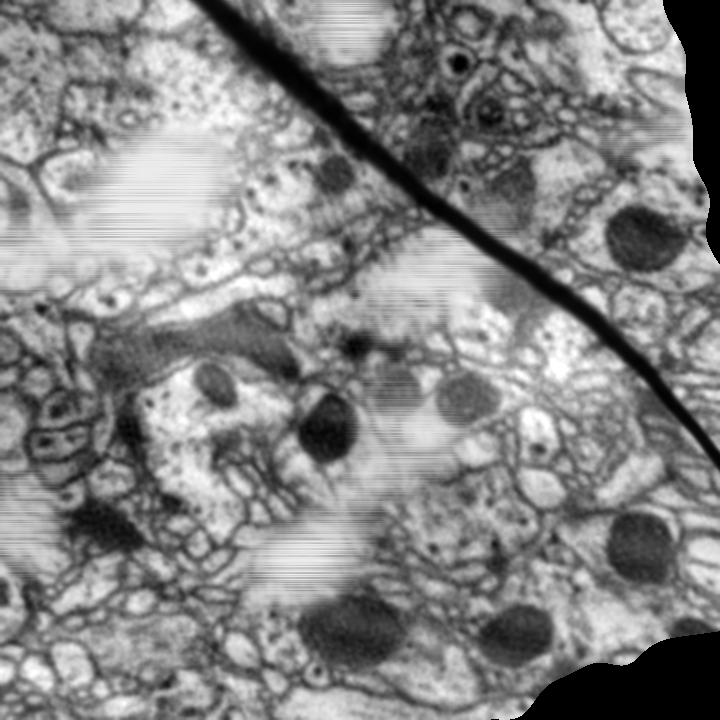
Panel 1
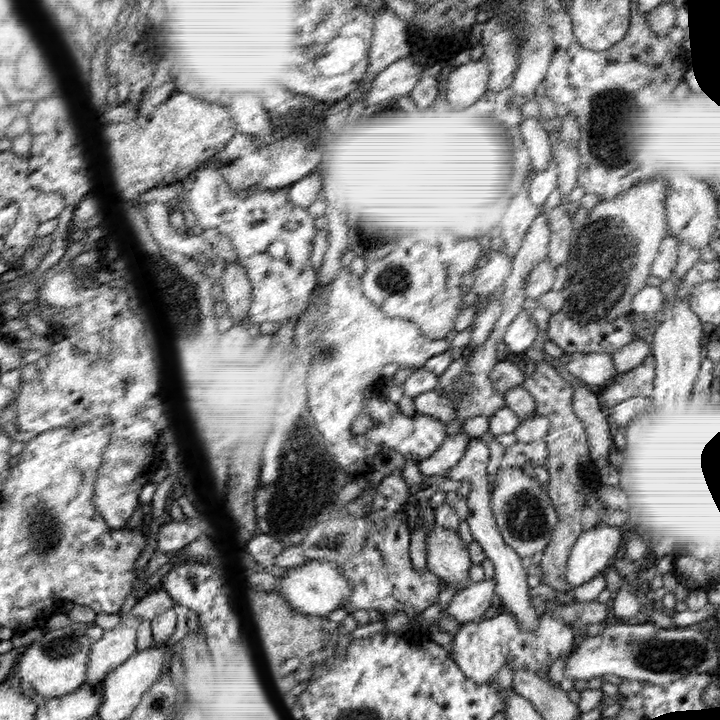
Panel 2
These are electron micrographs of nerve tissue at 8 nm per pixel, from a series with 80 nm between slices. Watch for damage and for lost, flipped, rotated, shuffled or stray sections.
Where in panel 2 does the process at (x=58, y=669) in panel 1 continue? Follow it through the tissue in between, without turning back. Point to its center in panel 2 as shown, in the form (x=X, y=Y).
(x=596, y=549)

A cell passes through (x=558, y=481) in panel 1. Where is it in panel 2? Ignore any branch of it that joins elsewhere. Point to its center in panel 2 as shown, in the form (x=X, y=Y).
(x=468, y=82)

